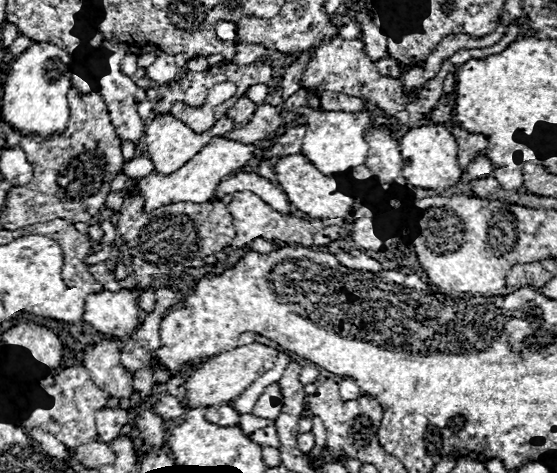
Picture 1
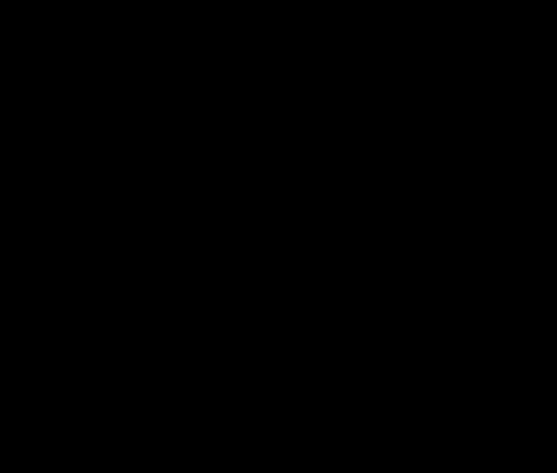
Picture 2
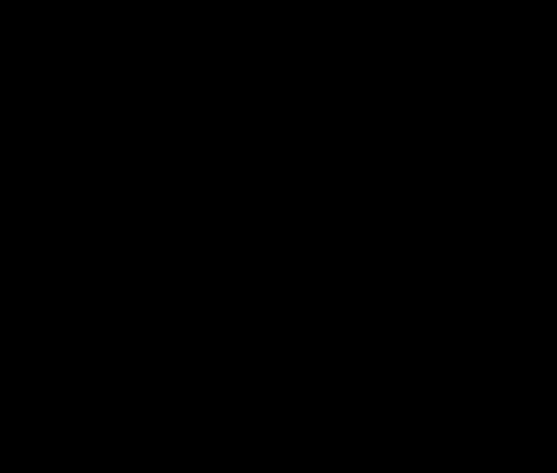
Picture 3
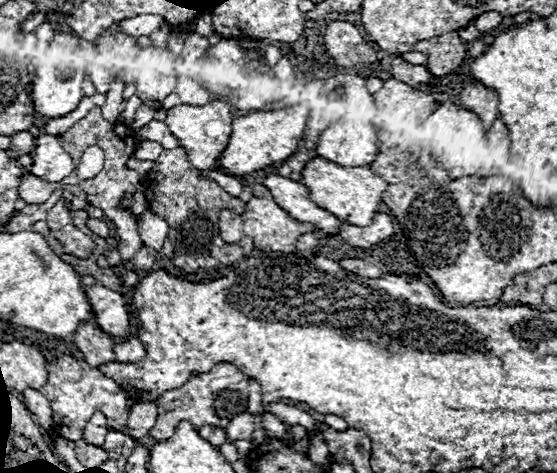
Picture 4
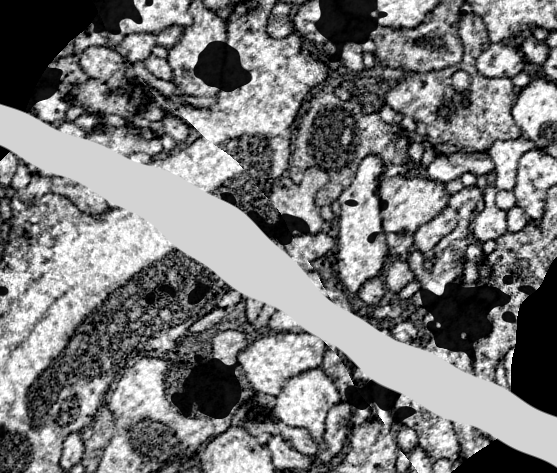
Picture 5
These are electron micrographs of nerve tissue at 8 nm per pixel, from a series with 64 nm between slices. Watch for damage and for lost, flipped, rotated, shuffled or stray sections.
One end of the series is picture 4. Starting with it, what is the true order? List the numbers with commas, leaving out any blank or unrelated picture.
4, 5, 1

